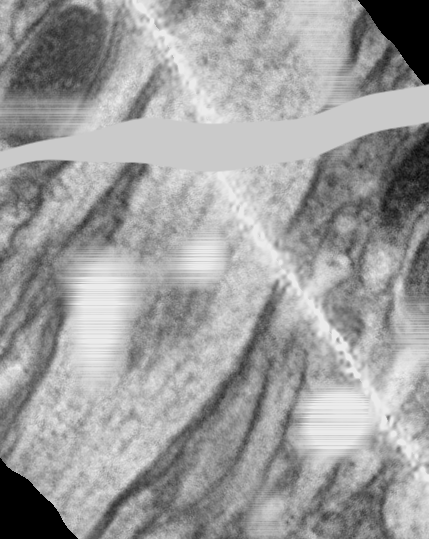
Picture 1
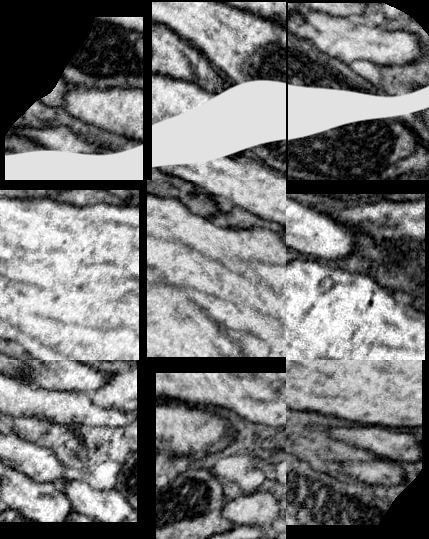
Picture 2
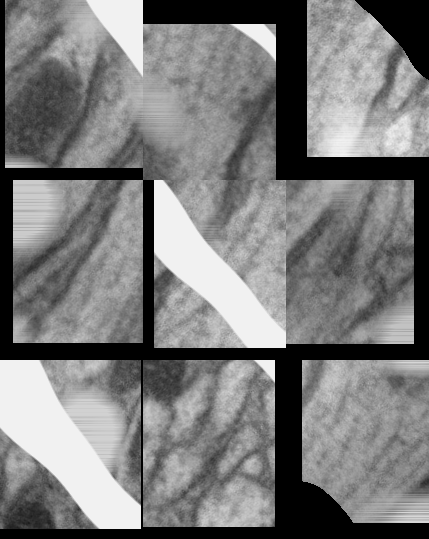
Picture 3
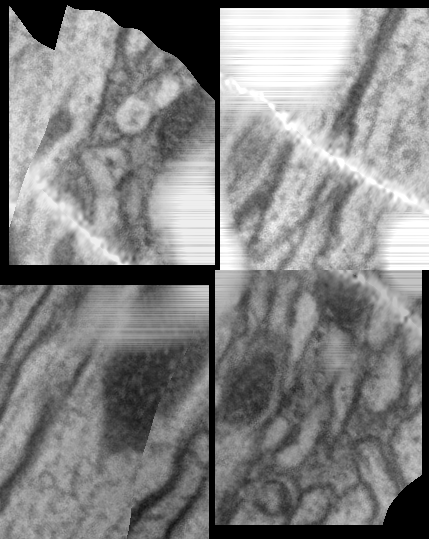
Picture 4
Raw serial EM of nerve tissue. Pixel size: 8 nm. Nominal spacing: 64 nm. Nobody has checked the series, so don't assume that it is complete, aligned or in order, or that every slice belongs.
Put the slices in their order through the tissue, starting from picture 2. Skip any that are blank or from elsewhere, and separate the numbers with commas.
2, 1, 3, 4

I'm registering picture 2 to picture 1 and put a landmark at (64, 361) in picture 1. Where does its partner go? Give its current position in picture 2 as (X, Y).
(76, 221)

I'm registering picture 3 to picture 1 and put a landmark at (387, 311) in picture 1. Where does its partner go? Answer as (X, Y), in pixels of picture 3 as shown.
(74, 511)

